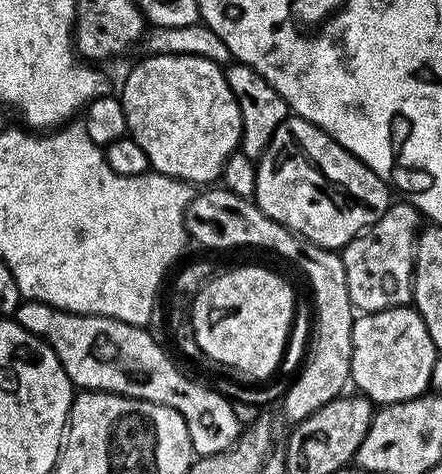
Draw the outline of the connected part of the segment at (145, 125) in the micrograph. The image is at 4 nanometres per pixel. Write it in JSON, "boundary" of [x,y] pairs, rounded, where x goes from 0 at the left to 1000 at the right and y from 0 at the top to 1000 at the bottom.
{"boundary":[[[346,114],[326,124],[290,152],[278,173],[274,213],[283,228],[287,283],[319,304],[348,365],[380,367],[387,376],[407,376],[412,384],[434,388],[484,386],[477,382],[502,369],[518,329],[543,314],[541,289],[550,285],[545,236],[514,175],[507,141],[455,118]]]}

